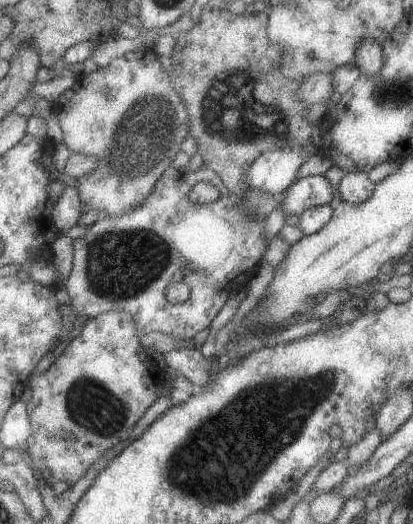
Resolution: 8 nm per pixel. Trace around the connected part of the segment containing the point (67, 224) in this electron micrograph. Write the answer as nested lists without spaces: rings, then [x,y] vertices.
[[[67,186],[60,195],[58,204],[55,205],[54,222],[60,232],[68,234],[78,226],[78,220],[84,214],[80,191]]]

